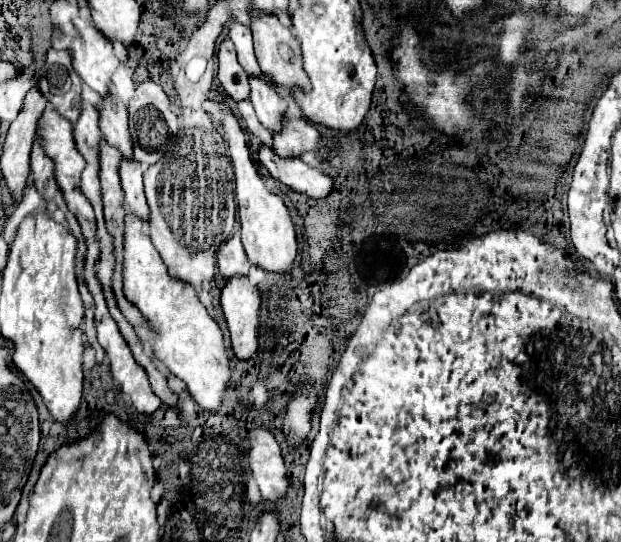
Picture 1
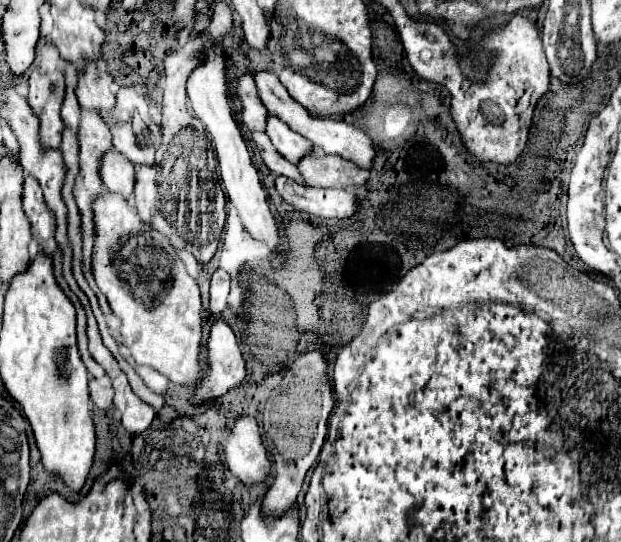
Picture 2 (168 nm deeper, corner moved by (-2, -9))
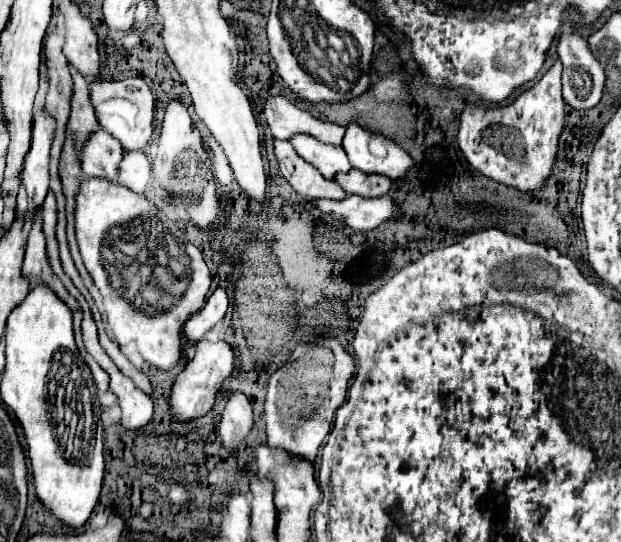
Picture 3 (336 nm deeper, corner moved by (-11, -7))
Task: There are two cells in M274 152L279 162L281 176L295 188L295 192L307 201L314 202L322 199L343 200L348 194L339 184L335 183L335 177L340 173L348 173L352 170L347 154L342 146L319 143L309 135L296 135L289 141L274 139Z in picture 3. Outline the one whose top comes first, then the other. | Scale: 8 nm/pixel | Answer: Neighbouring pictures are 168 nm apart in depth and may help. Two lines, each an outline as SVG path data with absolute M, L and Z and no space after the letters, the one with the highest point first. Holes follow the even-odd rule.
M296 135L288 142L293 145L297 154L308 164L315 166L326 180L335 181L338 174L348 173L352 170L342 146L319 143L309 135Z
M274 139L273 146L281 176L295 188L299 196L310 202L346 198L348 194L343 188L335 181L324 179L315 166L308 164L297 154L290 142Z

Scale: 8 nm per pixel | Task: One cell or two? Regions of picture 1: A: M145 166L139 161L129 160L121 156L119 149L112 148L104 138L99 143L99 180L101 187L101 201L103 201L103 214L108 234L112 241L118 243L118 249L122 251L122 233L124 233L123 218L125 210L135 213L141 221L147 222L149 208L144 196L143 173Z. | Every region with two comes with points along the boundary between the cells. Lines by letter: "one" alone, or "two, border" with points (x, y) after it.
A: two, border (122, 156), (117, 166), (117, 172), (123, 195), (123, 204), (126, 208)

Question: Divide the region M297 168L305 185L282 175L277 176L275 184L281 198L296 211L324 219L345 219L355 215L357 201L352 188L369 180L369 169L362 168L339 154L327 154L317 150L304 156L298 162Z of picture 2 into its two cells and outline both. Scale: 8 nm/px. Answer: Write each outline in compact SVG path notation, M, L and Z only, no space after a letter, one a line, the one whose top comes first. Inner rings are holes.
M315 151L297 164L305 185L319 188L353 188L369 180L369 169L339 154Z
M279 175L276 190L296 211L324 219L351 218L357 211L352 188L319 188L302 185L293 178Z

